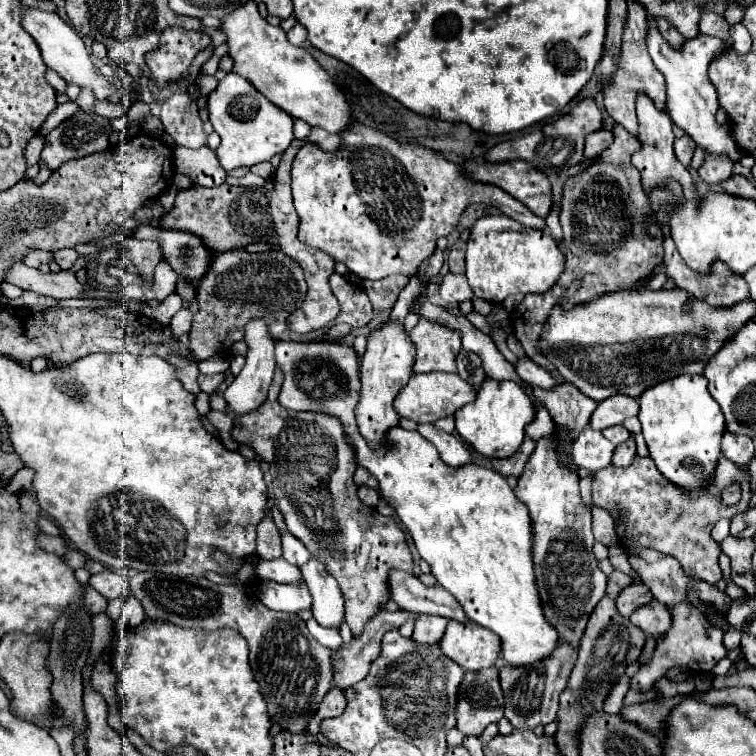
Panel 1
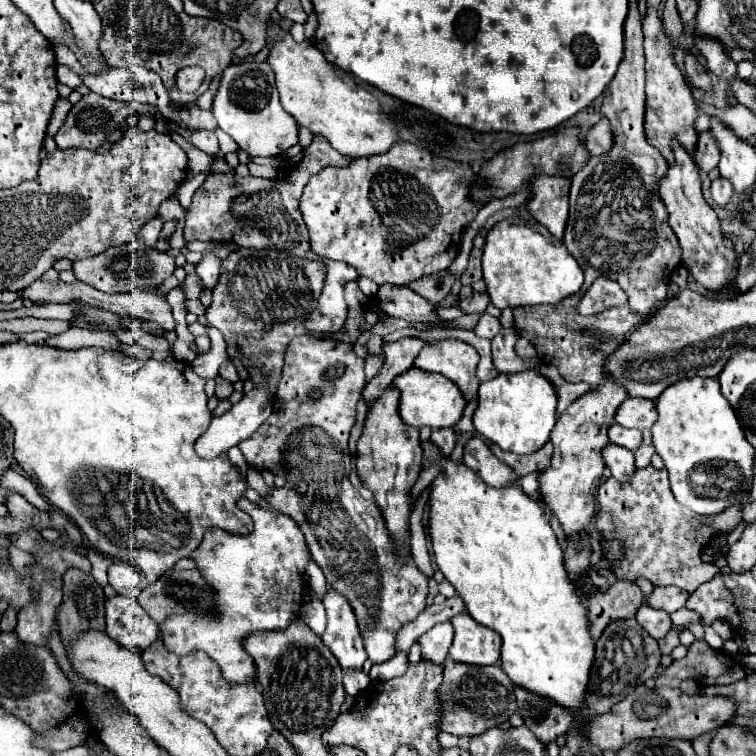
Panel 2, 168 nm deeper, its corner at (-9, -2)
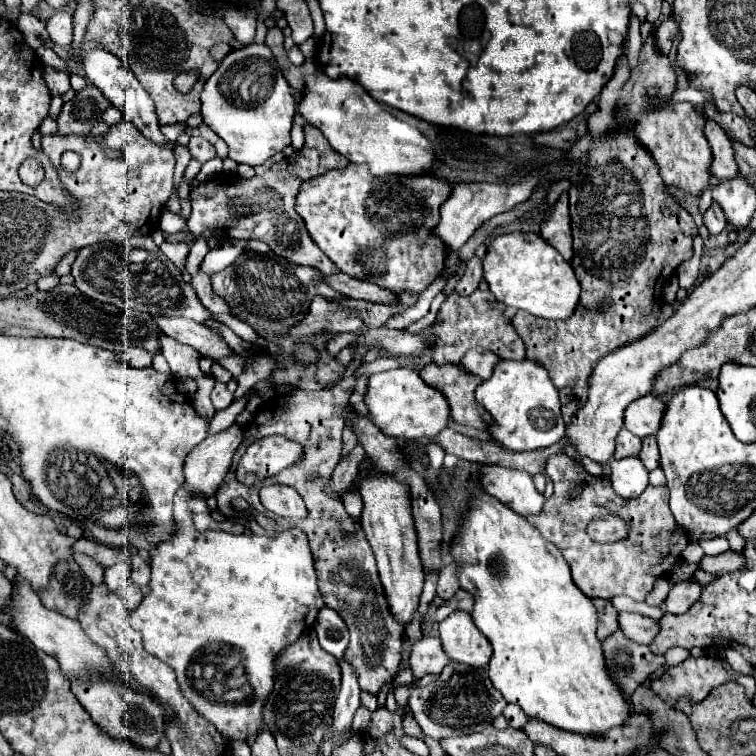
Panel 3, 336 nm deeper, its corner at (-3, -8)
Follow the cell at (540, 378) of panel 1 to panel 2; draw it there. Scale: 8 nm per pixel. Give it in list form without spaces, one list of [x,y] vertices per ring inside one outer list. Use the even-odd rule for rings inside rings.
[[[501,328],[501,332],[491,340],[493,366],[503,374],[539,368],[539,360],[527,362],[515,354],[515,350],[513,350],[515,342],[517,342],[517,332],[513,328]]]

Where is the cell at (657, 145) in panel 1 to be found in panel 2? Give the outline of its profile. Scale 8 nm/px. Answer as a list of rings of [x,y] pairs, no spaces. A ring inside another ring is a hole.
[[[673,146],[675,166],[669,166],[667,176],[659,184],[659,194],[669,212],[669,226],[675,230],[679,244],[683,248],[683,266],[693,274],[693,278],[707,290],[721,290],[729,286],[737,274],[737,254],[731,240],[727,240],[719,228],[719,218],[715,210],[705,202],[701,194],[699,170],[693,158],[679,146]]]

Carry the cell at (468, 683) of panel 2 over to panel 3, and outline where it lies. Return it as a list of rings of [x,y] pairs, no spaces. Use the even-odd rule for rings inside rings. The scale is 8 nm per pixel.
[[[449,662],[435,682],[413,688],[409,706],[423,734],[435,740],[443,740],[485,730],[493,724],[497,716],[501,716],[503,708],[507,706],[507,700],[503,700],[503,696],[493,688],[485,668]]]

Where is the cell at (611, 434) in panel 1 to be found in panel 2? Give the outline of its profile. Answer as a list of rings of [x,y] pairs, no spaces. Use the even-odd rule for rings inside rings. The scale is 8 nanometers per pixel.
[[[613,424],[609,428],[609,440],[617,446],[625,446],[629,450],[637,450],[637,446],[641,444],[643,436],[641,430],[631,430],[631,428],[623,428],[619,424]]]

